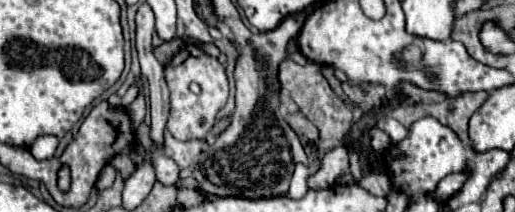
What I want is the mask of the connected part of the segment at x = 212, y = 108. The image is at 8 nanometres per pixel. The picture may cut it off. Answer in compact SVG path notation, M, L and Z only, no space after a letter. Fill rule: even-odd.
M187 43L167 65L165 65L165 81L171 93L171 111L169 111L169 133L179 141L203 139L211 127L215 125L215 117L219 109L225 105L229 95L229 81L223 65L201 51L195 43ZM197 81L201 85L201 93L195 95L189 89L189 83Z

